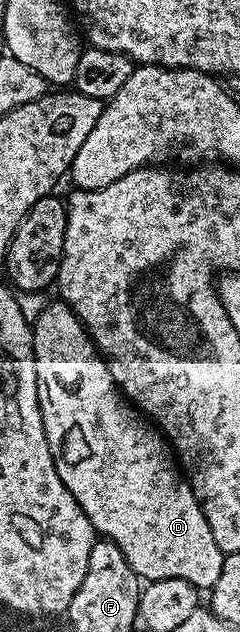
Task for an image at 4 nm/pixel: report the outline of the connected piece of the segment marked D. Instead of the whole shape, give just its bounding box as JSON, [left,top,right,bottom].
[32,302,224,589]

